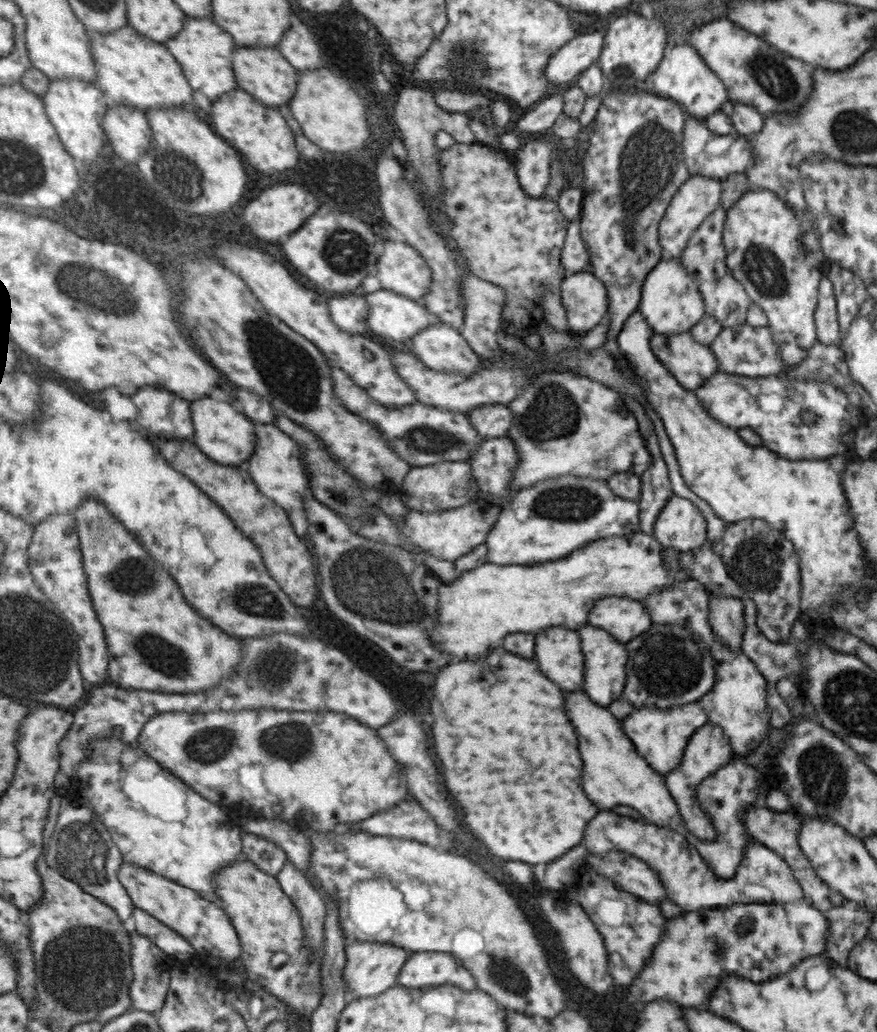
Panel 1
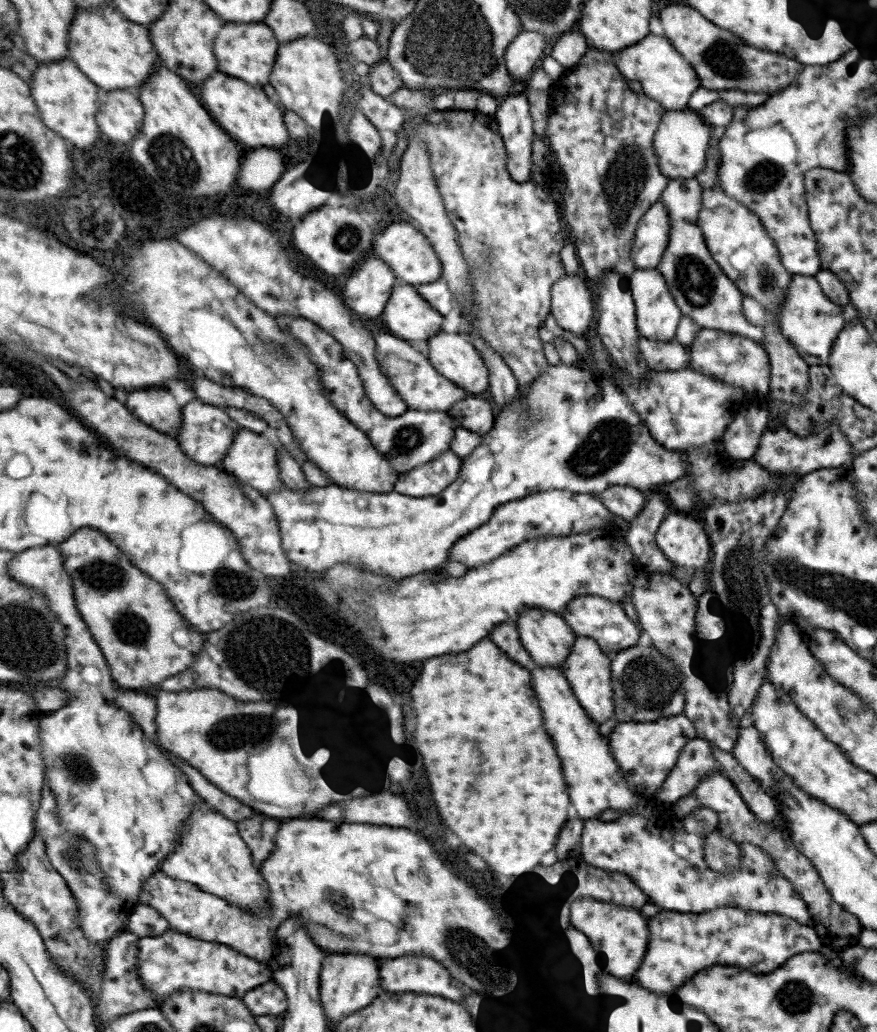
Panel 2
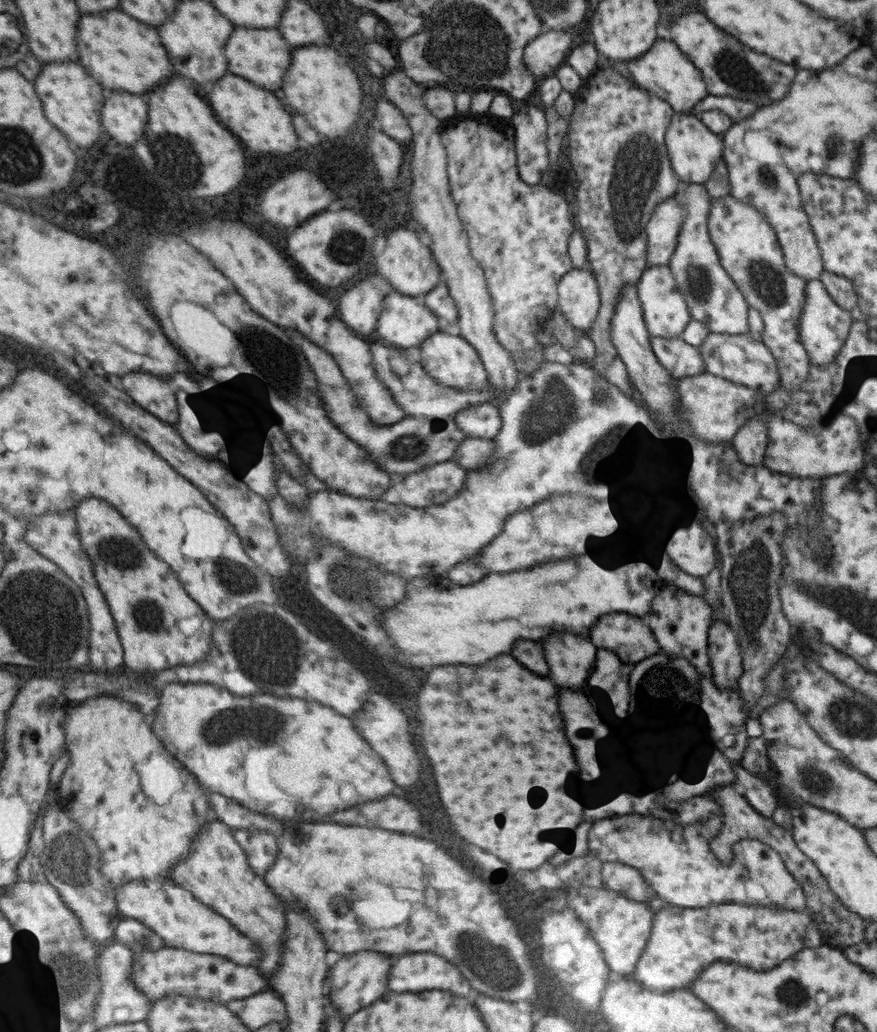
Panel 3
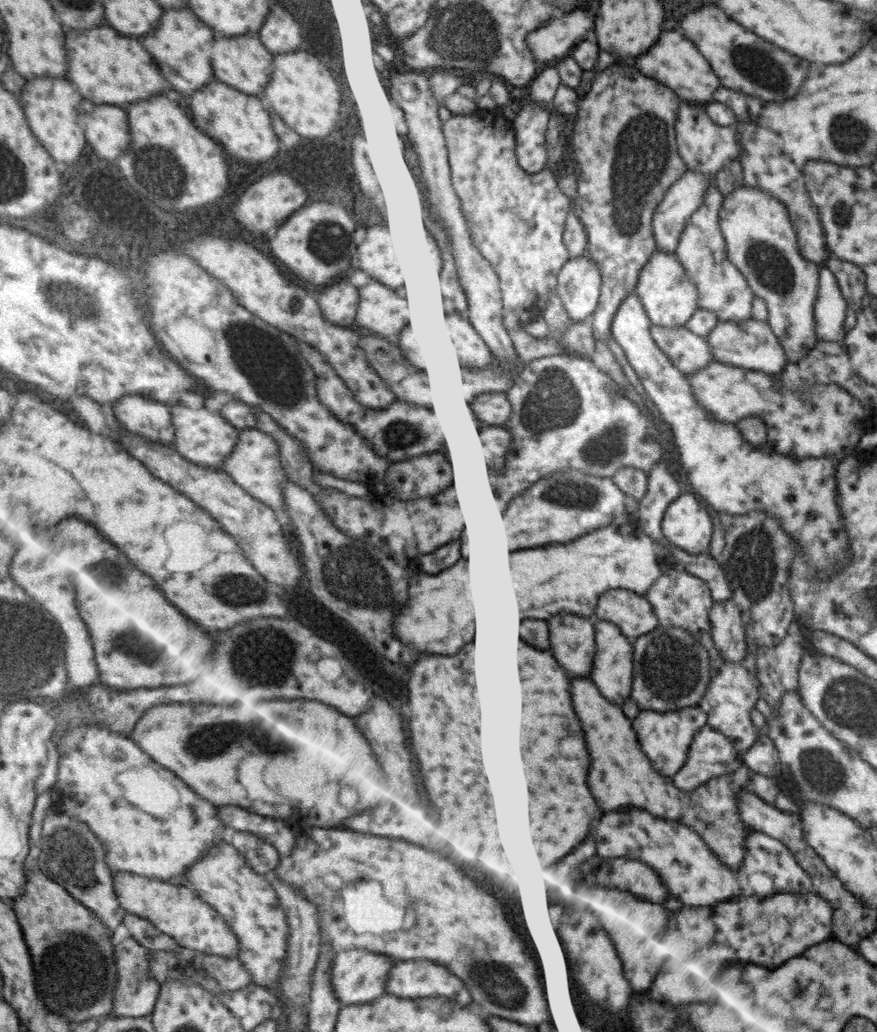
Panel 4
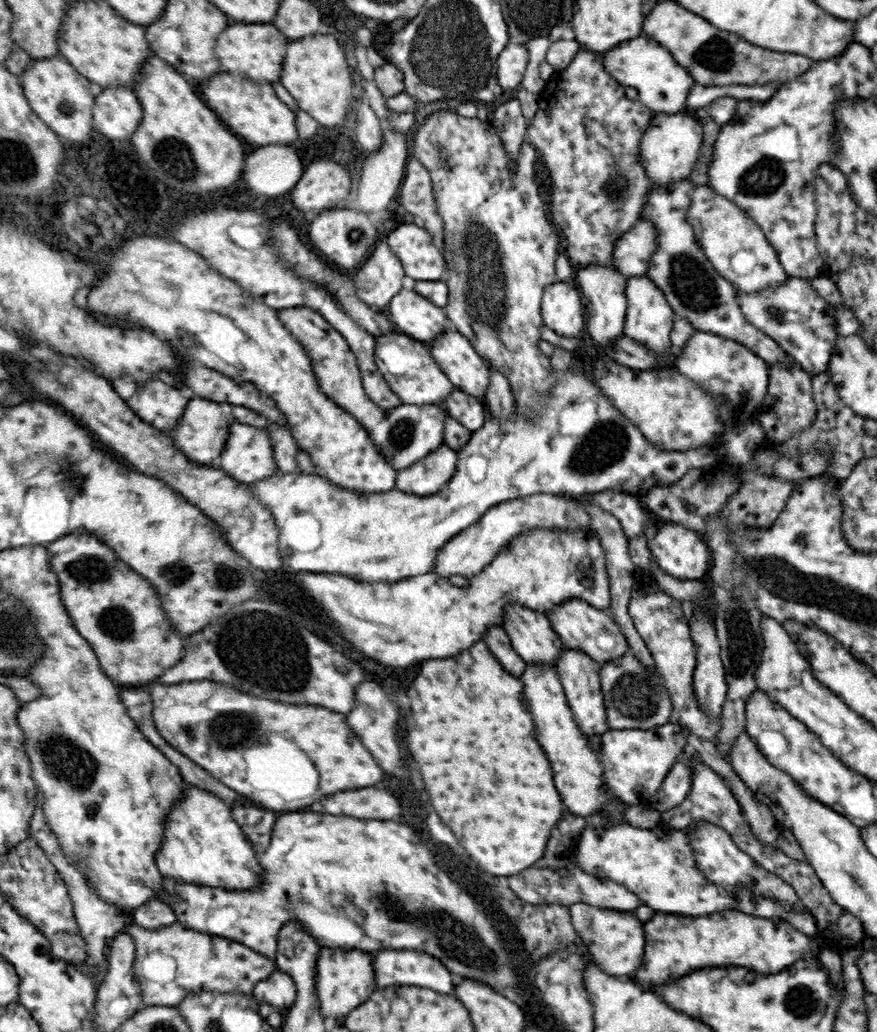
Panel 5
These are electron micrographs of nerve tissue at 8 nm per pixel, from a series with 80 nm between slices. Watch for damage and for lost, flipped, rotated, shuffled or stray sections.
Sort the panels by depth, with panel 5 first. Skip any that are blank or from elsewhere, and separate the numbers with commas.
5, 2, 3, 4, 1

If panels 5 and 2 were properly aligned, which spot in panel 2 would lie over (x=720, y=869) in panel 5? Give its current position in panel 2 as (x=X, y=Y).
(x=719, y=865)

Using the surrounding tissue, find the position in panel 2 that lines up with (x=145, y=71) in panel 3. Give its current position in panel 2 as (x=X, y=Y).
(x=144, y=76)

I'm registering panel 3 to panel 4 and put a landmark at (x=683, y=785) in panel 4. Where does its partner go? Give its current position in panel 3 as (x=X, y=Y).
(x=679, y=794)

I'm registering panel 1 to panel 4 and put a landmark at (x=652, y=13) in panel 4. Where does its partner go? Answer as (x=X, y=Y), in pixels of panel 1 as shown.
(x=656, y=29)

